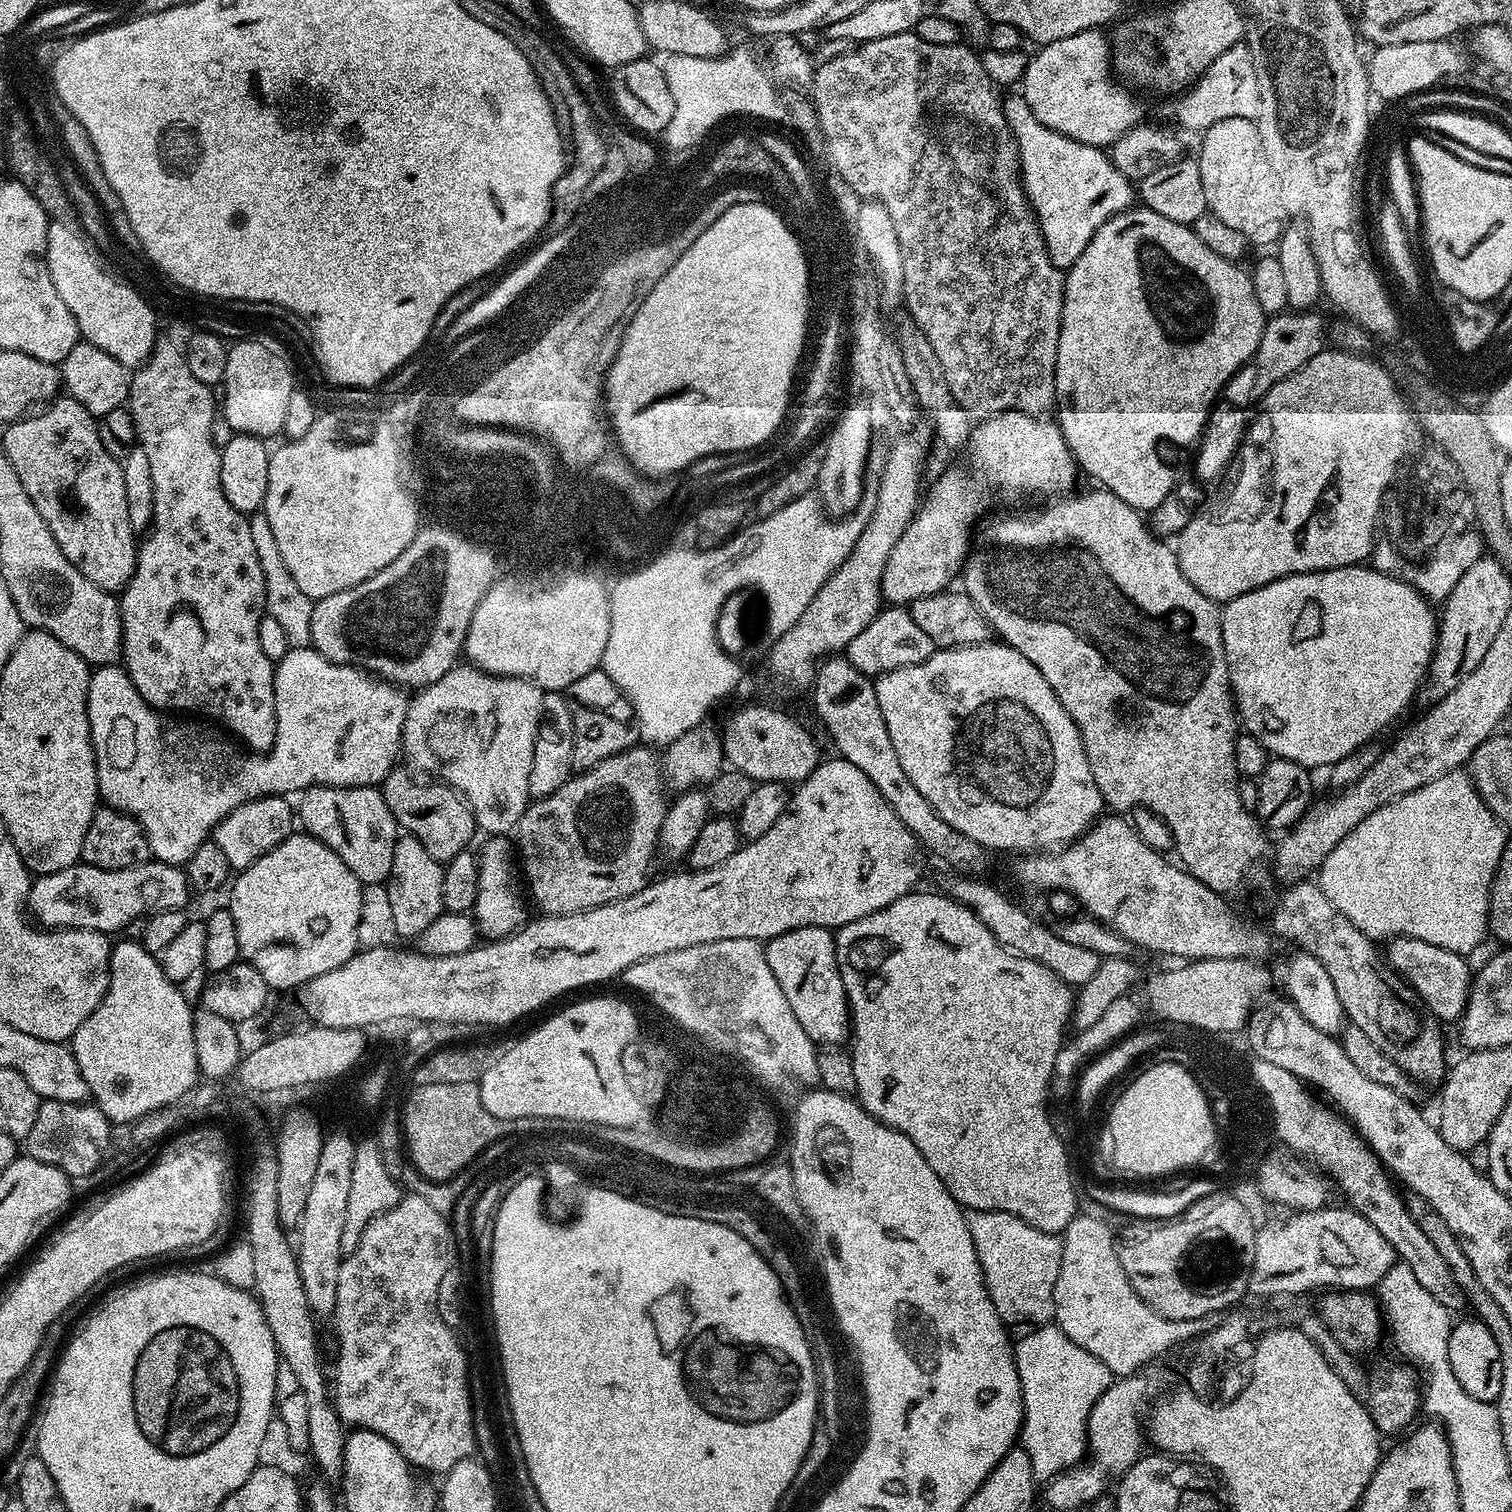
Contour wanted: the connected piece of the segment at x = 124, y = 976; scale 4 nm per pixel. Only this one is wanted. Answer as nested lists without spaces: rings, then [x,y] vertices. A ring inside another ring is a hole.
[[[124,938],[121,944],[113,943],[107,974],[108,988],[104,991],[102,1002],[94,1014],[90,1014],[90,1018],[78,1026],[72,1035],[70,1047],[96,1107],[103,1110],[113,1125],[128,1126],[167,1104],[175,1104],[196,1087],[200,1067],[194,1050],[194,1008],[180,993],[181,985],[166,978],[160,960],[147,952],[139,940]]]

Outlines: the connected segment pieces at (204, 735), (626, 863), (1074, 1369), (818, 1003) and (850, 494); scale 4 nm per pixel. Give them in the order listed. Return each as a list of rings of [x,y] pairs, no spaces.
[[[309,646],[307,648],[289,647],[286,658],[278,661],[278,691],[276,694],[276,738],[272,747],[266,754],[253,754],[251,751],[239,752],[237,745],[231,739],[223,740],[216,732],[207,732],[206,729],[196,729],[192,724],[179,724],[179,719],[165,719],[157,709],[150,705],[138,694],[134,682],[129,678],[127,671],[119,663],[106,664],[97,667],[90,678],[88,687],[88,721],[92,731],[92,745],[96,751],[96,777],[98,778],[99,799],[109,808],[117,808],[119,812],[125,812],[128,816],[135,818],[144,827],[144,833],[148,839],[149,853],[155,859],[164,864],[177,866],[187,865],[190,854],[198,850],[215,833],[216,828],[238,806],[242,806],[251,800],[257,800],[263,796],[288,796],[299,794],[305,788],[318,786],[330,786],[331,788],[370,788],[383,785],[384,779],[397,767],[396,755],[402,752],[402,741],[404,739],[404,723],[408,713],[410,696],[403,687],[382,680],[379,676],[371,675],[363,668],[357,668],[351,664],[336,664],[333,660],[327,660],[321,652]]]
[[[637,746],[628,748],[622,754],[614,754],[593,768],[585,768],[577,771],[554,794],[550,794],[541,800],[532,800],[527,810],[522,814],[522,818],[517,822],[514,829],[514,844],[518,849],[518,864],[522,869],[522,880],[526,885],[527,891],[536,899],[536,904],[541,909],[541,913],[549,916],[565,916],[575,912],[585,912],[598,906],[606,906],[610,902],[624,900],[628,896],[638,894],[644,887],[650,883],[652,872],[652,859],[657,859],[658,845],[660,843],[660,831],[664,815],[668,813],[670,807],[669,801],[664,801],[664,792],[666,793],[666,781],[661,768],[662,760],[659,755],[656,756],[651,747]]]
[[[1036,1326],[1032,1334],[1014,1344],[1016,1369],[1022,1386],[1024,1420],[1020,1424],[1019,1447],[1030,1454],[1030,1466],[1037,1481],[1047,1482],[1067,1468],[1081,1463],[1089,1451],[1088,1419],[1094,1402],[1112,1385],[1114,1375],[1089,1350],[1084,1350],[1057,1326]]]
[[[818,926],[790,930],[767,941],[764,953],[774,978],[778,978],[778,986],[782,986],[782,994],[786,994],[786,1002],[790,1002],[790,1010],[794,1010],[794,1018],[798,1018],[813,1044],[843,1045],[850,1036],[850,1013],[836,961],[835,935]]]
[[[856,404],[843,409],[842,415],[835,421],[834,429],[829,434],[828,440],[824,444],[824,457],[822,466],[818,470],[815,491],[818,499],[827,515],[832,518],[847,516],[850,512],[855,512],[861,507],[864,496],[864,467],[868,464],[868,451],[872,448],[872,412],[864,404]]]

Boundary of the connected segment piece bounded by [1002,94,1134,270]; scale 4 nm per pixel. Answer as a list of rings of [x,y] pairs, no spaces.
[[[1005,95],[1002,107],[1020,156],[1024,193],[1040,224],[1048,257],[1061,270],[1072,268],[1074,262],[1078,262],[1078,254],[1082,254],[1090,238],[1094,238],[1098,226],[1133,207],[1133,181],[1117,170],[1105,149],[1074,142],[1074,138],[1066,138],[1066,134],[1058,134],[1053,128],[1042,126],[1042,122],[1034,118],[1034,110],[1030,110],[1024,95]]]

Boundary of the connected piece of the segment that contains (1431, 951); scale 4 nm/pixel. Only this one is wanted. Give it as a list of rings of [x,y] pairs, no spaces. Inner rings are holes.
[[[1394,936],[1387,941],[1386,959],[1388,967],[1393,968],[1411,986],[1418,995],[1420,1001],[1428,1007],[1429,1012],[1441,1022],[1459,1021],[1460,1015],[1464,1013],[1464,1008],[1468,1005],[1468,992],[1472,989],[1473,969],[1468,969],[1468,964],[1463,955],[1459,952],[1451,952],[1442,946],[1434,946],[1434,942],[1422,942],[1418,938],[1409,936]]]

